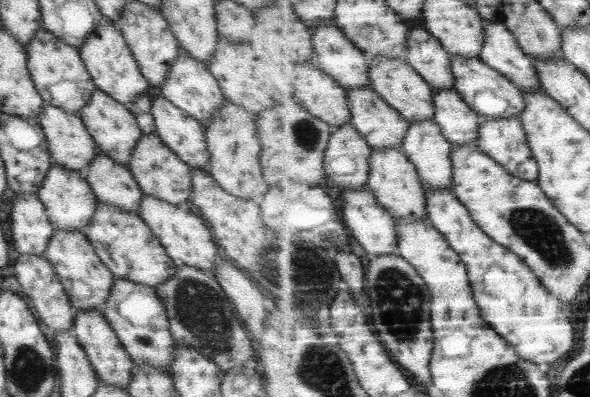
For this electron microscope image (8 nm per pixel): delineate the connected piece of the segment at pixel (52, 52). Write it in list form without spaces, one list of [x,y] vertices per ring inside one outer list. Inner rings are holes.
[[[40,27],[36,32],[34,39],[30,44],[25,46],[27,53],[27,64],[31,80],[33,80],[35,88],[39,95],[43,98],[44,105],[51,105],[57,108],[63,109],[63,111],[71,112],[75,115],[79,114],[79,111],[87,105],[93,91],[96,89],[95,83],[91,80],[91,75],[87,72],[83,59],[80,57],[79,49],[74,46],[69,46],[66,42],[63,42],[60,38],[57,38],[54,34],[51,34],[49,30],[45,30]],[[61,80],[71,80],[77,84],[79,92],[81,92],[81,102],[75,100],[75,102],[67,102],[67,104],[59,104],[55,100],[51,100],[51,94],[49,94],[49,86],[51,84],[57,84]]]

